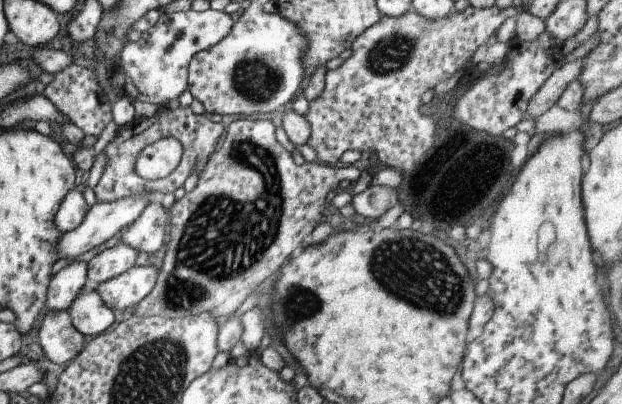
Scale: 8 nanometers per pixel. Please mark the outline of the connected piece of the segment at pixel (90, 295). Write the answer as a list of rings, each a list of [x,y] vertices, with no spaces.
[[[90,284],[79,292],[68,313],[71,324],[87,338],[99,336],[115,324],[113,310],[105,306],[95,286]]]

